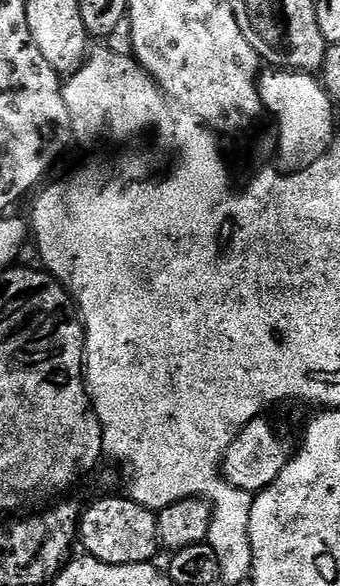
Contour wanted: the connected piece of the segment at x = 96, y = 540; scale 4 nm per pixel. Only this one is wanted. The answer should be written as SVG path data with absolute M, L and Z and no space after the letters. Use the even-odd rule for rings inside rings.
M130 496L124 498L100 498L92 507L85 509L80 515L79 545L84 545L83 553L90 558L97 558L102 564L142 564L152 562L156 553L161 553L162 547L158 540L157 511L148 510L138 504Z

